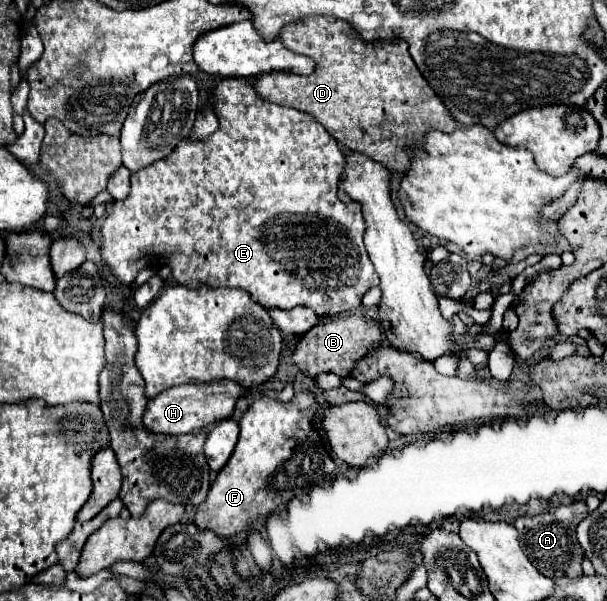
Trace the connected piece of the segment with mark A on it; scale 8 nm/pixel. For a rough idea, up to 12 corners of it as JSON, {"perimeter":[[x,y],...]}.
{"perimeter":[[584,502],[514,522],[520,546],[548,578],[578,578]]}

